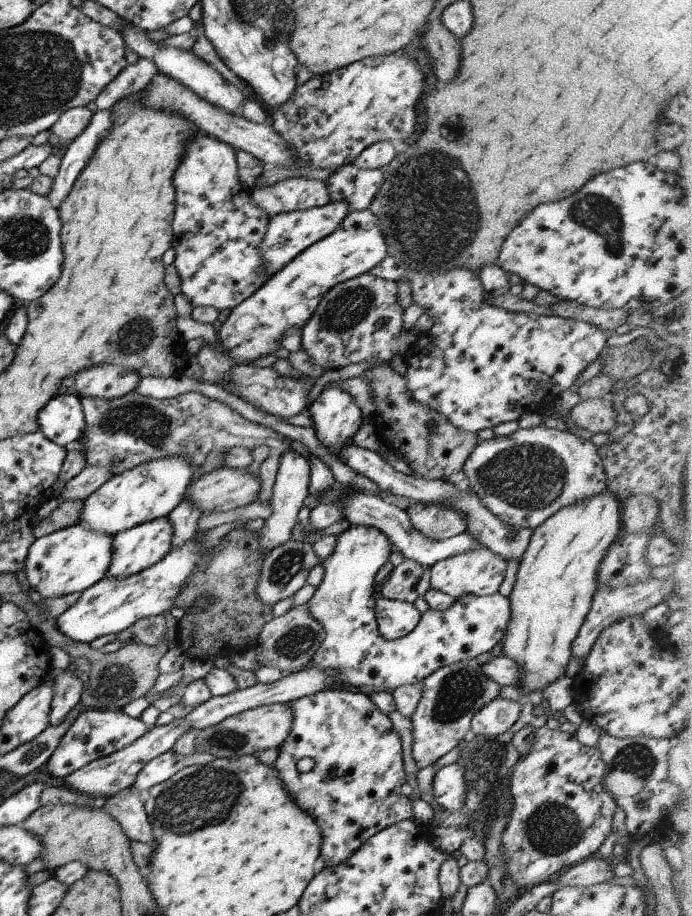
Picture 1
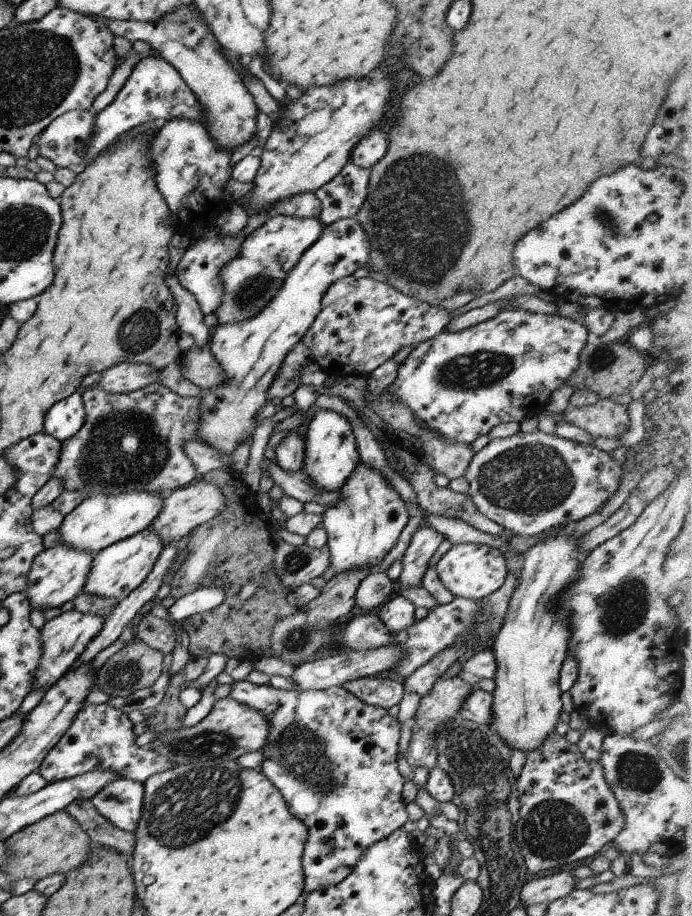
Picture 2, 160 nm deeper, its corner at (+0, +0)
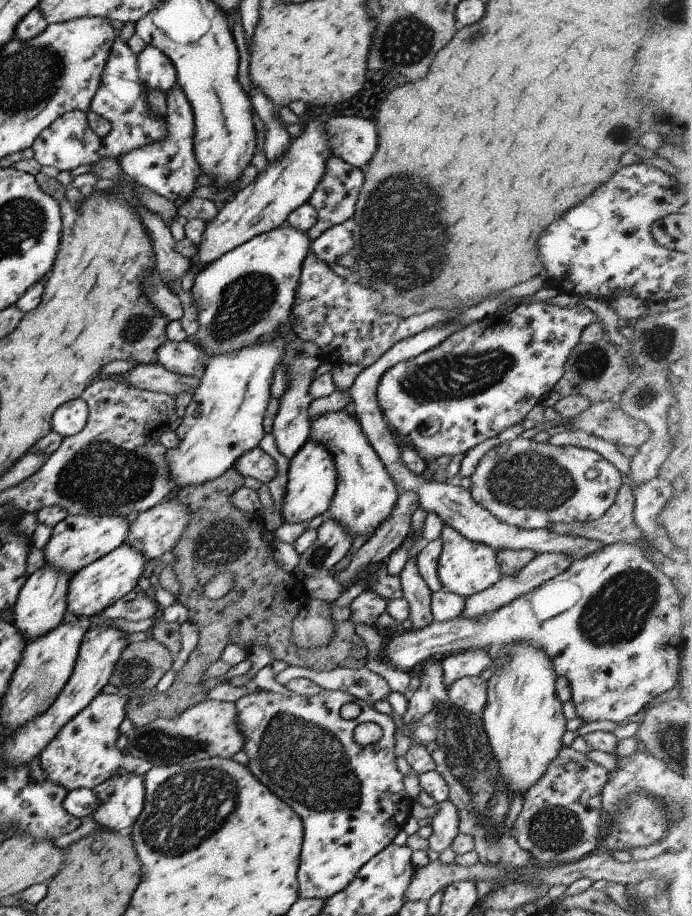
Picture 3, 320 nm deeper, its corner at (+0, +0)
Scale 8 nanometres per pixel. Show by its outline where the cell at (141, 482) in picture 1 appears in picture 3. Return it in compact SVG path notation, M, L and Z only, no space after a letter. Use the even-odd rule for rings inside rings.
M90 514L67 515L62 521L52 526L51 536L41 550L44 564L61 573L68 573L69 575L76 573L121 545L127 534L131 518Z

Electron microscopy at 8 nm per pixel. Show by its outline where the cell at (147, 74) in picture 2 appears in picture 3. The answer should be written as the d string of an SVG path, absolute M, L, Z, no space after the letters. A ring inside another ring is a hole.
M145 45L137 54L137 68L145 90L156 88L166 96L176 82L176 70L170 58L154 46Z

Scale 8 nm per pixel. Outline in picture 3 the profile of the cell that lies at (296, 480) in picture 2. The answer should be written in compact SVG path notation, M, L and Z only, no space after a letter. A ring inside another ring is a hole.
M258 445L239 456L232 467L241 478L251 476L261 481L262 484L267 484L276 472L273 460Z

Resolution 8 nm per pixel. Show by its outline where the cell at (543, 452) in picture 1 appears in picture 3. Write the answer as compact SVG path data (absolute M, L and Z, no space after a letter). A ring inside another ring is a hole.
M516 437L510 441L504 441L487 451L477 462L474 472L469 477L471 480L470 495L478 505L481 505L486 511L489 511L502 523L507 523L508 525L513 525L522 529L543 529L547 526L547 524L549 524L549 522L568 523L575 520L578 523L587 523L589 520L597 520L611 506L611 504L613 504L616 492L622 485L623 481L620 472L612 465L611 462L604 459L598 452L573 445L558 447L547 442L537 443L532 442L530 439L521 437Z

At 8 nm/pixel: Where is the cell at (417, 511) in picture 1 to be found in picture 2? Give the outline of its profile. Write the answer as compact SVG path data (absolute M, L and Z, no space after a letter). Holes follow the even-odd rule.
M422 526L413 533L400 560L402 569L396 578L400 587L412 589L420 586L422 576L428 567L427 562L443 539L445 538L442 538L442 534L429 526Z

